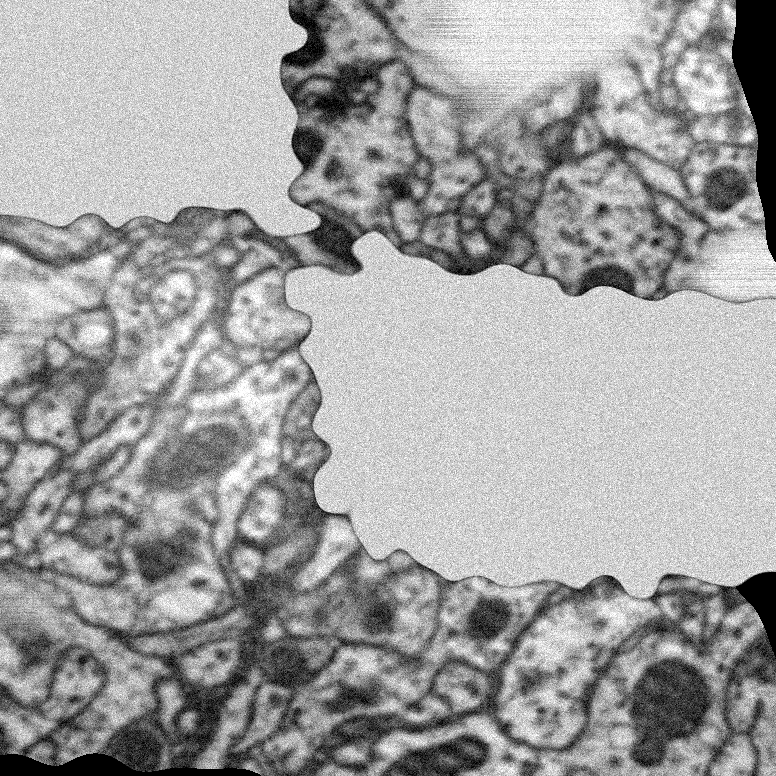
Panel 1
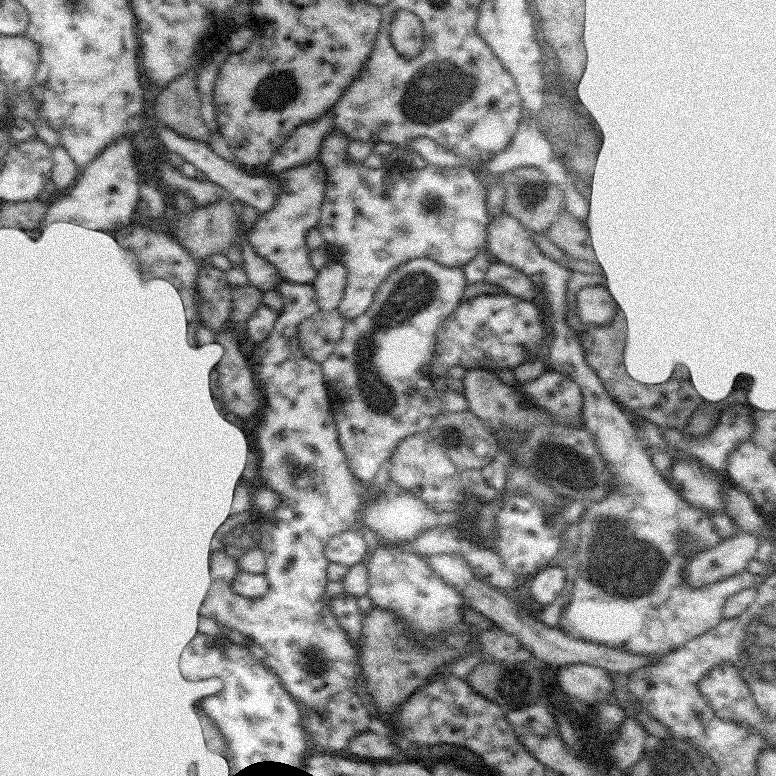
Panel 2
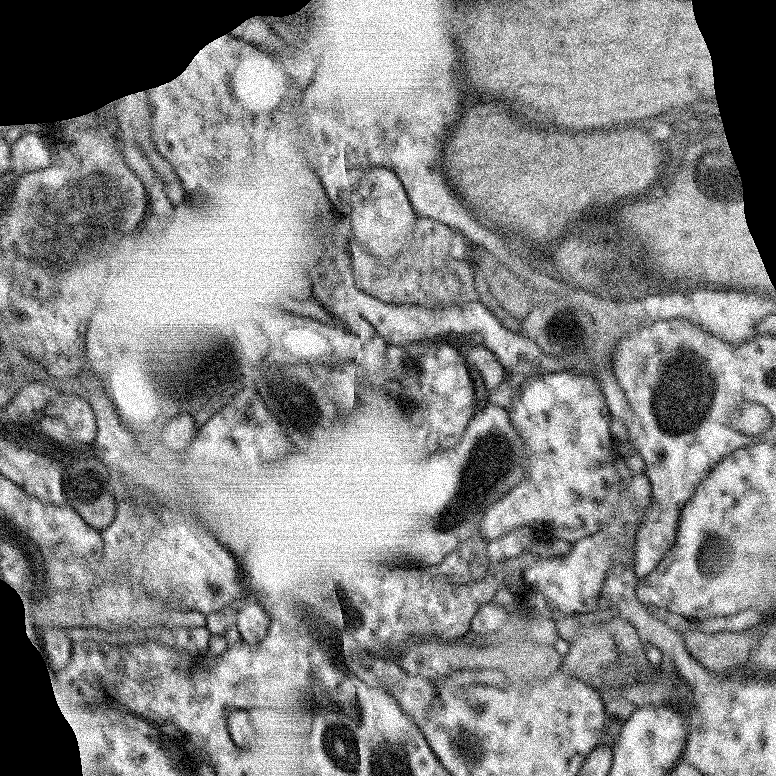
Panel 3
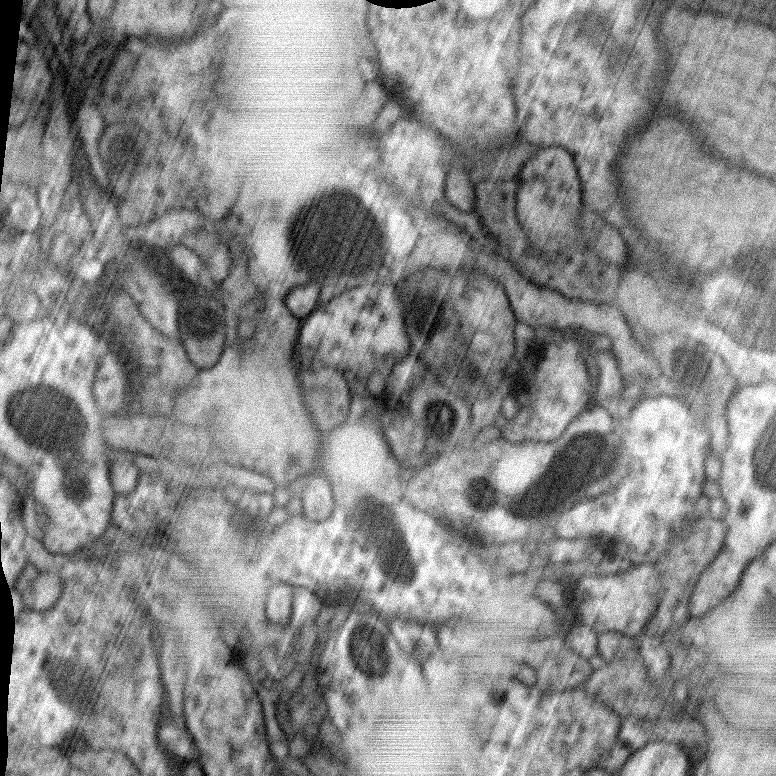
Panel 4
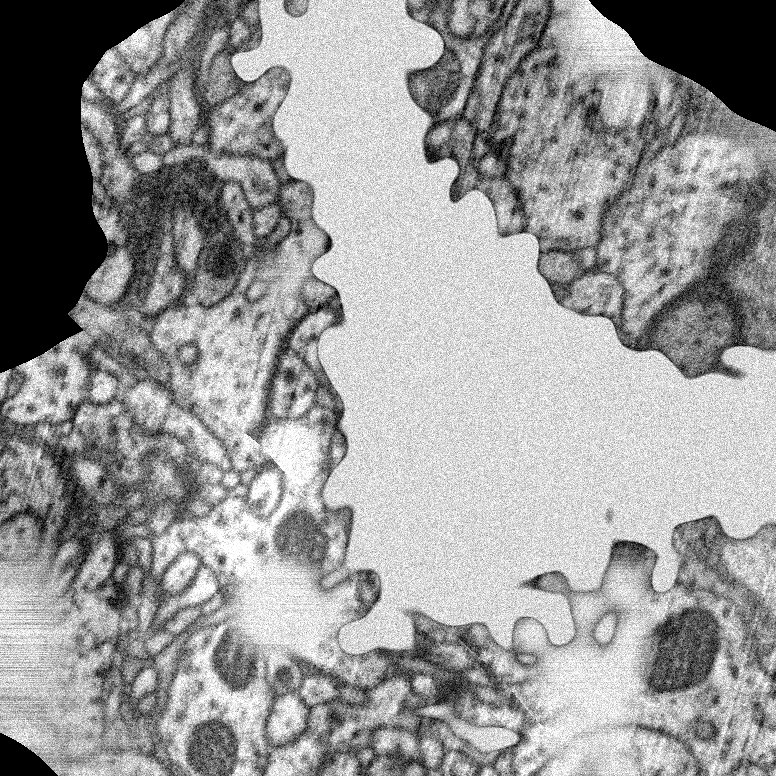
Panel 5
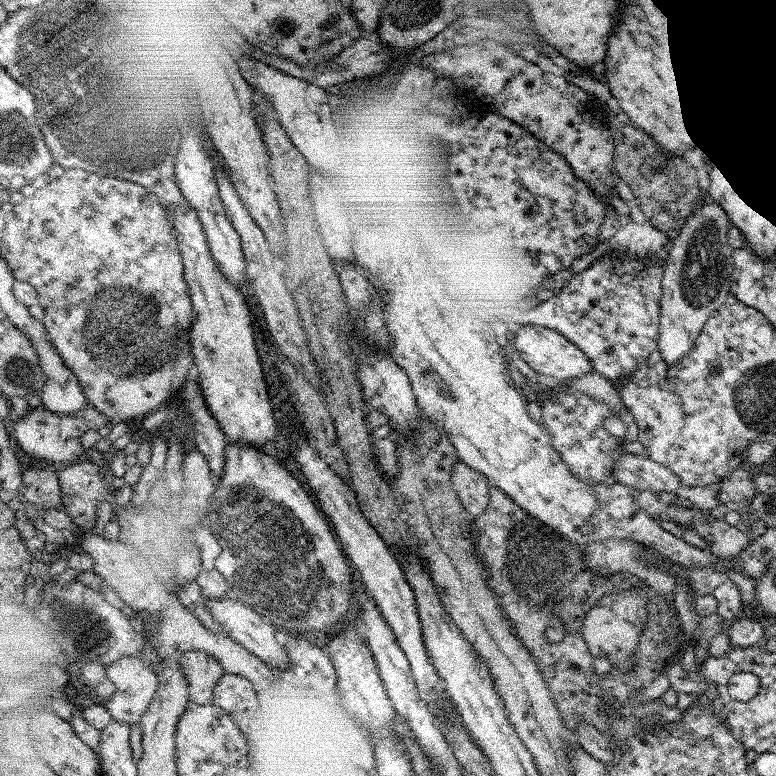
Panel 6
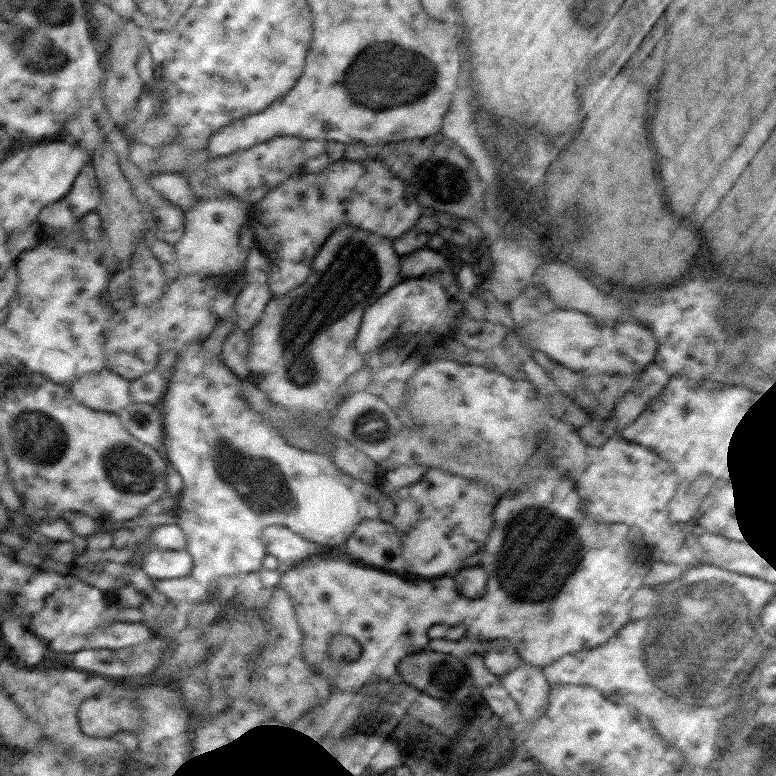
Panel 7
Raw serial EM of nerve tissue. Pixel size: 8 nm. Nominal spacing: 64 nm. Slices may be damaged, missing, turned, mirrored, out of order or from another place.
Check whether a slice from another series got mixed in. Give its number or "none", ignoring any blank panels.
6

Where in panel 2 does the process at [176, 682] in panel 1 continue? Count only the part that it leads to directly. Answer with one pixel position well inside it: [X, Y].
[625, 752]

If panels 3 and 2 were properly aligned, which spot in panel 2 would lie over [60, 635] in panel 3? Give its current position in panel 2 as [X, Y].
[374, 741]

